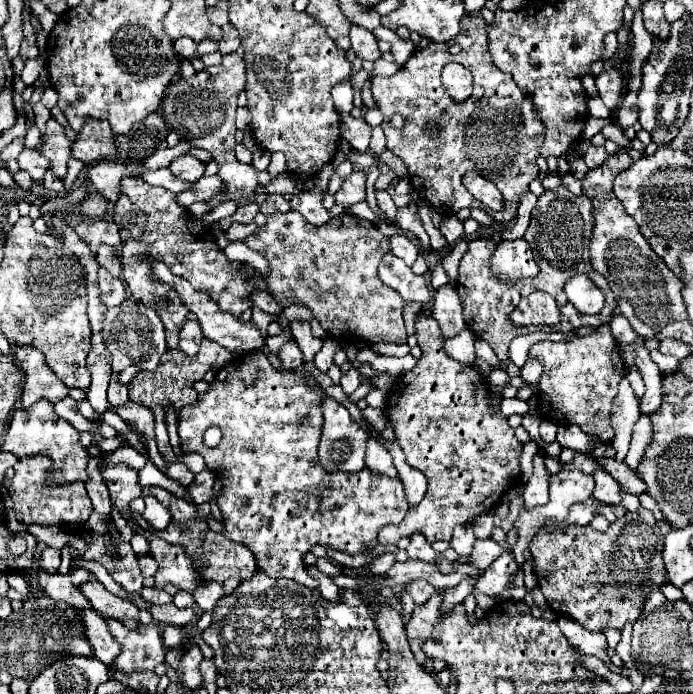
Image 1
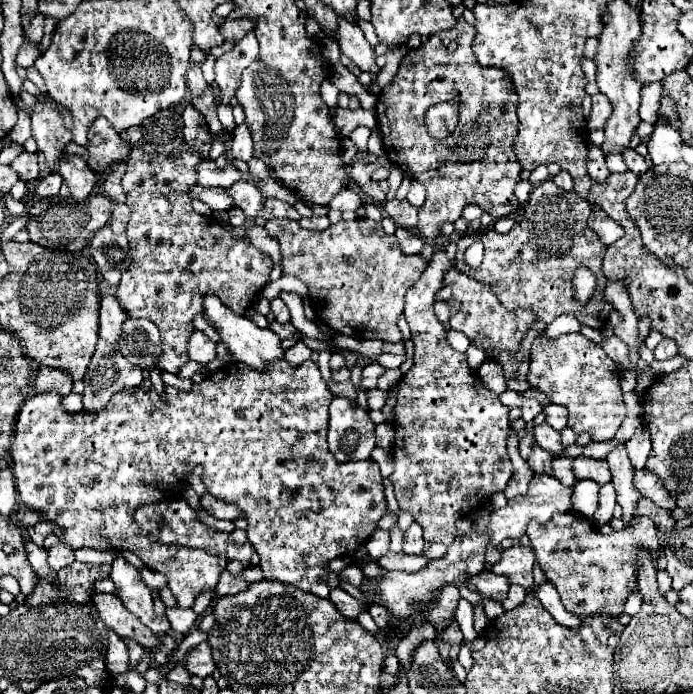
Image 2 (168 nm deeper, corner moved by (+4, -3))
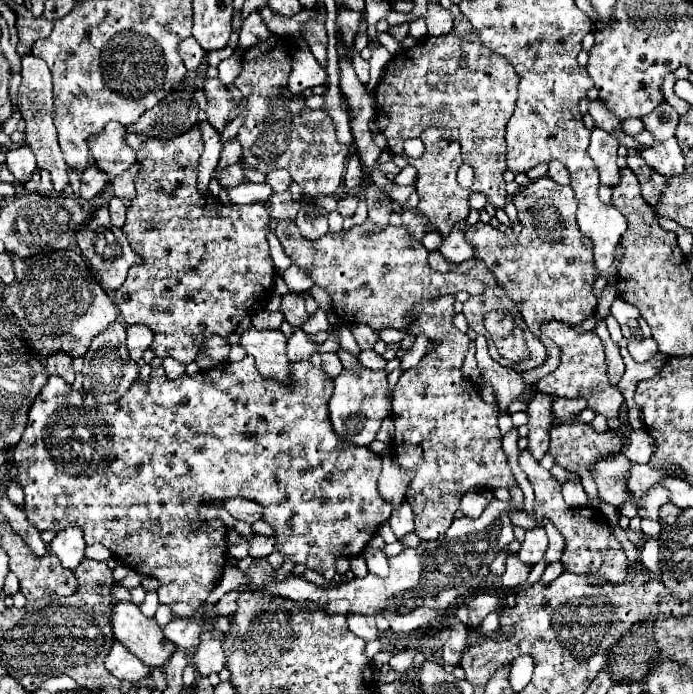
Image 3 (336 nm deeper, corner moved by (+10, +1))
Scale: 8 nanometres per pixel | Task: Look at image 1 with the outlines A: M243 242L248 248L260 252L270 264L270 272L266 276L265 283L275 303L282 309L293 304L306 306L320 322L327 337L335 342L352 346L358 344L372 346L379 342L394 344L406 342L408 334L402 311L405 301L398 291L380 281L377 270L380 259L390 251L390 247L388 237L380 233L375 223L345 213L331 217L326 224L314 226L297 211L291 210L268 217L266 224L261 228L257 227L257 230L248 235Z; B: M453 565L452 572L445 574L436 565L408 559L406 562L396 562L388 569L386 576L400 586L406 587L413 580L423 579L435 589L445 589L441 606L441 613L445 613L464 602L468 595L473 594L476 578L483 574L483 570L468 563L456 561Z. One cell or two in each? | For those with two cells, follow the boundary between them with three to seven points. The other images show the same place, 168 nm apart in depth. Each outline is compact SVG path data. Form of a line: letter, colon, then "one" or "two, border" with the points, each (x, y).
A: one
B: two, border (475, 578), (473, 576), (464, 577), (454, 587), (447, 587), (445, 589)

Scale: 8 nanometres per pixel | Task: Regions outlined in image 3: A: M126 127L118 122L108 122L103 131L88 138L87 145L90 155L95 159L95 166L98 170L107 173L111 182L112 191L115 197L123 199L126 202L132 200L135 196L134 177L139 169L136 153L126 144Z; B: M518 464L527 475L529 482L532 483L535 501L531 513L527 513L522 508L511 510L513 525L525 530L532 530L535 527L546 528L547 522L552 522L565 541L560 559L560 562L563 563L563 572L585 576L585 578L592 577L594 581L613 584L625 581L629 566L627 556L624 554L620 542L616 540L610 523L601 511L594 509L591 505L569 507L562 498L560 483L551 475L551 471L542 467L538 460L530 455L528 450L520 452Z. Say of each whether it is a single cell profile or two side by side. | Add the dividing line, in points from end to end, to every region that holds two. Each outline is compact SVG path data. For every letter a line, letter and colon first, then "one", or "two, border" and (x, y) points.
A: two, border (136, 163), (134, 162), (112, 179)
B: one

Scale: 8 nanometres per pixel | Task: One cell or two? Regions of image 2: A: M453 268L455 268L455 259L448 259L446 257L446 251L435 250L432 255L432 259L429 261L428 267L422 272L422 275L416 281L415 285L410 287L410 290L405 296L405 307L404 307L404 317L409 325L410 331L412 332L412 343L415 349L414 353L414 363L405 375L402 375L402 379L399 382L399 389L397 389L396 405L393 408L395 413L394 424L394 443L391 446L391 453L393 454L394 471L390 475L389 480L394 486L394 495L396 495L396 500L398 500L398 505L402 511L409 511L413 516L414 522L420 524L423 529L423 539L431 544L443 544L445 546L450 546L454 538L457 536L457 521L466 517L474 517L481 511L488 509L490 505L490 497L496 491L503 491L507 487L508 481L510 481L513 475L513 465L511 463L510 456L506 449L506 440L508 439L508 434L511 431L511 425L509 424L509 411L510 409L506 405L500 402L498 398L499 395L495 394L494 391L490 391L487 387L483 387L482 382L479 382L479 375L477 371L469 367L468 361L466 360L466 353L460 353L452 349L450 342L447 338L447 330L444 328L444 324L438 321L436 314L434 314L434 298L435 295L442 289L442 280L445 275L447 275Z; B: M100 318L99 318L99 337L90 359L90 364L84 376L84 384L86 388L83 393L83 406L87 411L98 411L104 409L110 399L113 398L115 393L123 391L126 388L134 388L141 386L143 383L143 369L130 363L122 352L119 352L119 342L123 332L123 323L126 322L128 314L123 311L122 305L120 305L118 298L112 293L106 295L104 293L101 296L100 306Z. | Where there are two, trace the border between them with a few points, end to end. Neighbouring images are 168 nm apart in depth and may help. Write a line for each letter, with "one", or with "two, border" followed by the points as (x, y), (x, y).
A: one
B: one

